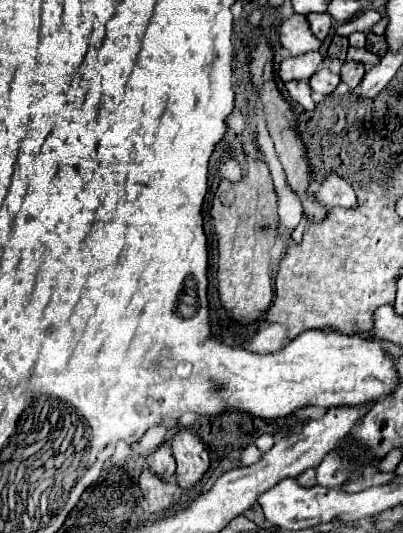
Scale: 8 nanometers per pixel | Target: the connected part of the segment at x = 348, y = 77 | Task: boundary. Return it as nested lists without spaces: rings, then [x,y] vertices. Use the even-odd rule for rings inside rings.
[[[345,62],[341,66],[341,80],[353,90],[365,76],[365,66],[359,62]]]

